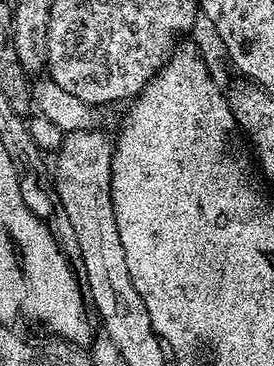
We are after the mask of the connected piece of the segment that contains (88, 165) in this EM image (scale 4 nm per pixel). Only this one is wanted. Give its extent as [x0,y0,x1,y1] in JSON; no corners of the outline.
[52,127,145,316]

